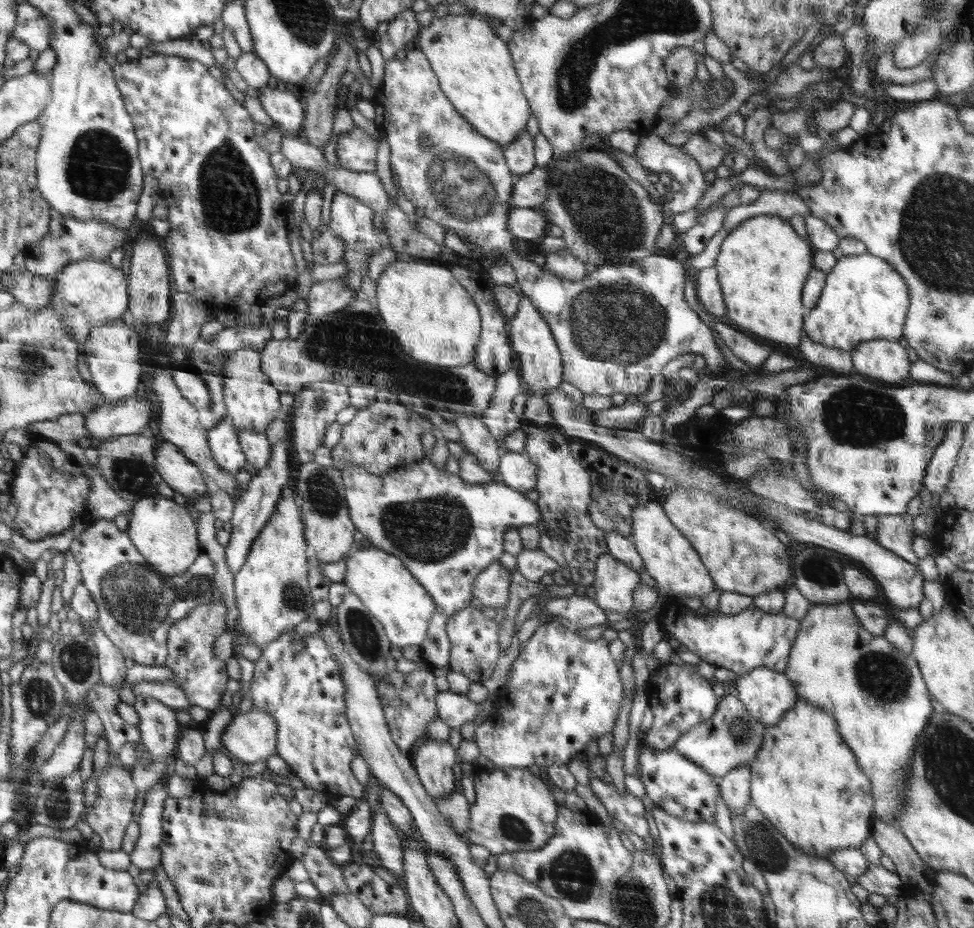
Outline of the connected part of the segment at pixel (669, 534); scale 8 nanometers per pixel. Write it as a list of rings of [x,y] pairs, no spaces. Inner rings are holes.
[[[656,498],[632,509],[633,518],[630,539],[642,558],[644,569],[658,584],[662,592],[680,598],[691,596],[703,598],[715,590],[715,582],[699,558],[690,541],[670,522]]]

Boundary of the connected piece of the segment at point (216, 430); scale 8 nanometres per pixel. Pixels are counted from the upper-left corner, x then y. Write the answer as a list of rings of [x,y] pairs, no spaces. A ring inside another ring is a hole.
[[[230,415],[223,416],[221,421],[209,433],[209,447],[214,462],[226,474],[236,476],[246,464],[245,452],[238,444],[238,433]]]

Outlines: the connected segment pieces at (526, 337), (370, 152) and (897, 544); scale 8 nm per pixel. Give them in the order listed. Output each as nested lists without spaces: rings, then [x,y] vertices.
[[[524,294],[519,300],[516,314],[511,318],[509,332],[512,350],[515,357],[519,359],[521,380],[527,384],[530,393],[544,398],[549,390],[560,388],[560,383],[563,381],[564,363],[560,349],[554,340],[548,323]]]
[[[355,126],[339,136],[336,156],[340,166],[356,172],[375,172],[378,140]]]
[[[880,514],[874,516],[876,522],[876,534],[873,535],[878,544],[882,545],[886,550],[894,552],[906,562],[918,566],[918,558],[912,550],[914,535],[913,516],[909,514]]]

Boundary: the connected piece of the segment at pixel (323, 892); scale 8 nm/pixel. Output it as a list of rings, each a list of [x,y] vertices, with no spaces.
[[[310,838],[307,841],[308,849],[304,853],[302,862],[307,870],[309,880],[318,889],[322,900],[324,901],[337,892],[349,892],[342,867],[333,863],[324,845],[316,845]]]

